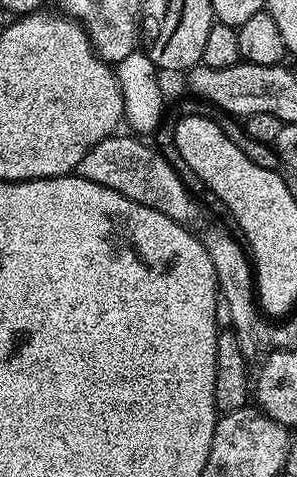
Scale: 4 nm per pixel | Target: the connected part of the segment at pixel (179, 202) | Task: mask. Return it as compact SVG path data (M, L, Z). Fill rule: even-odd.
M115 135L96 143L96 147L92 147L88 155L80 159L77 176L100 183L100 187L108 187L136 203L144 203L144 207L152 207L181 225L193 226L193 221L204 213L199 198L190 194L191 190L182 182L178 172L163 159L153 144L145 145L142 142L145 140L129 136Z

